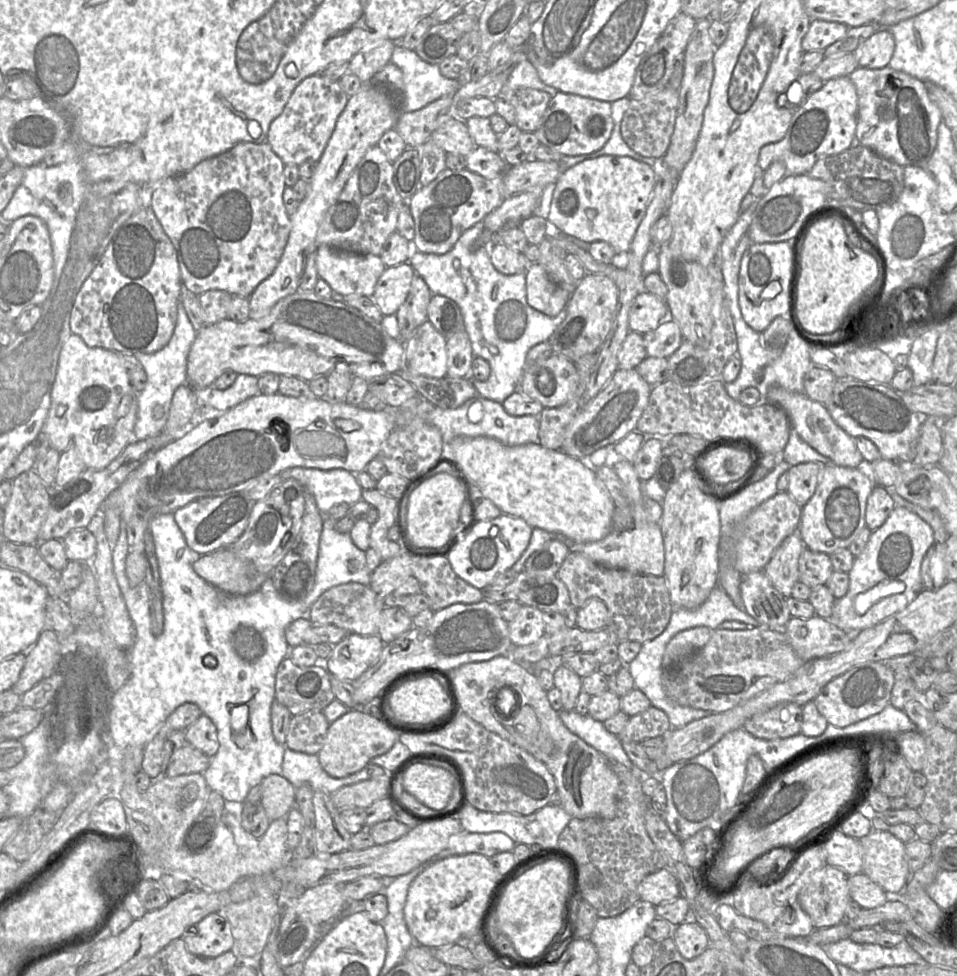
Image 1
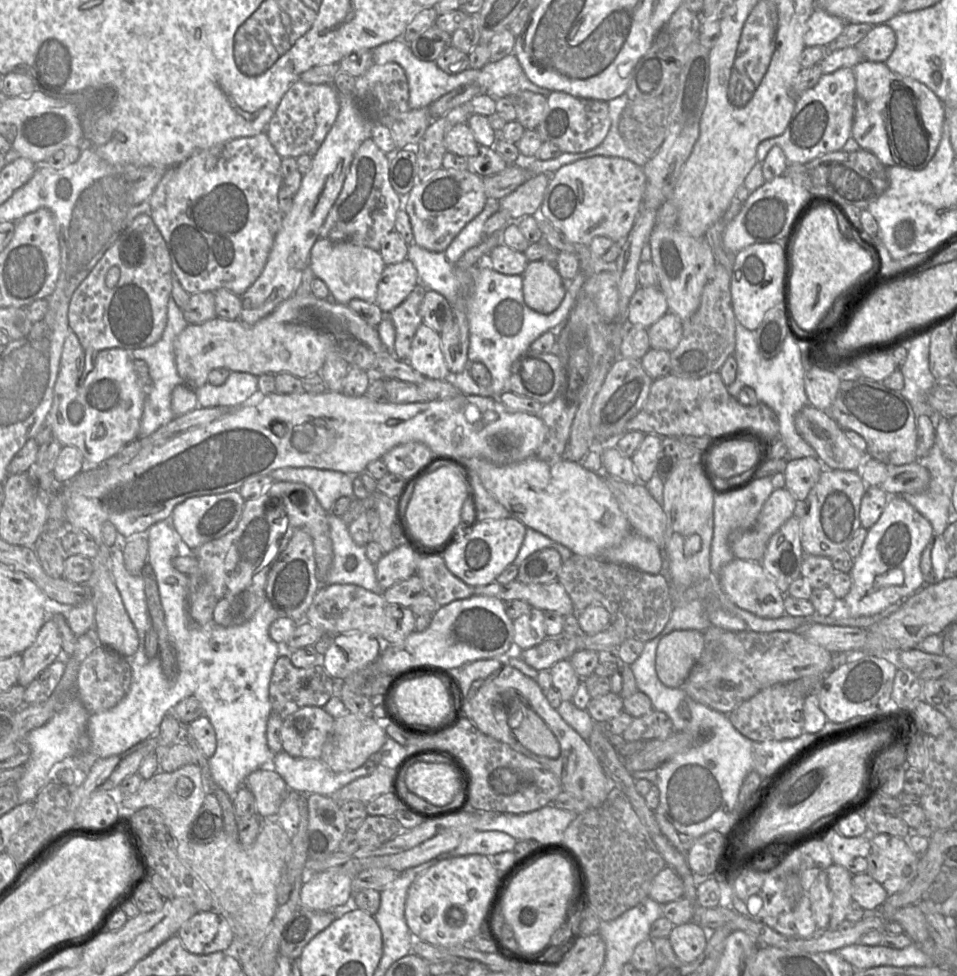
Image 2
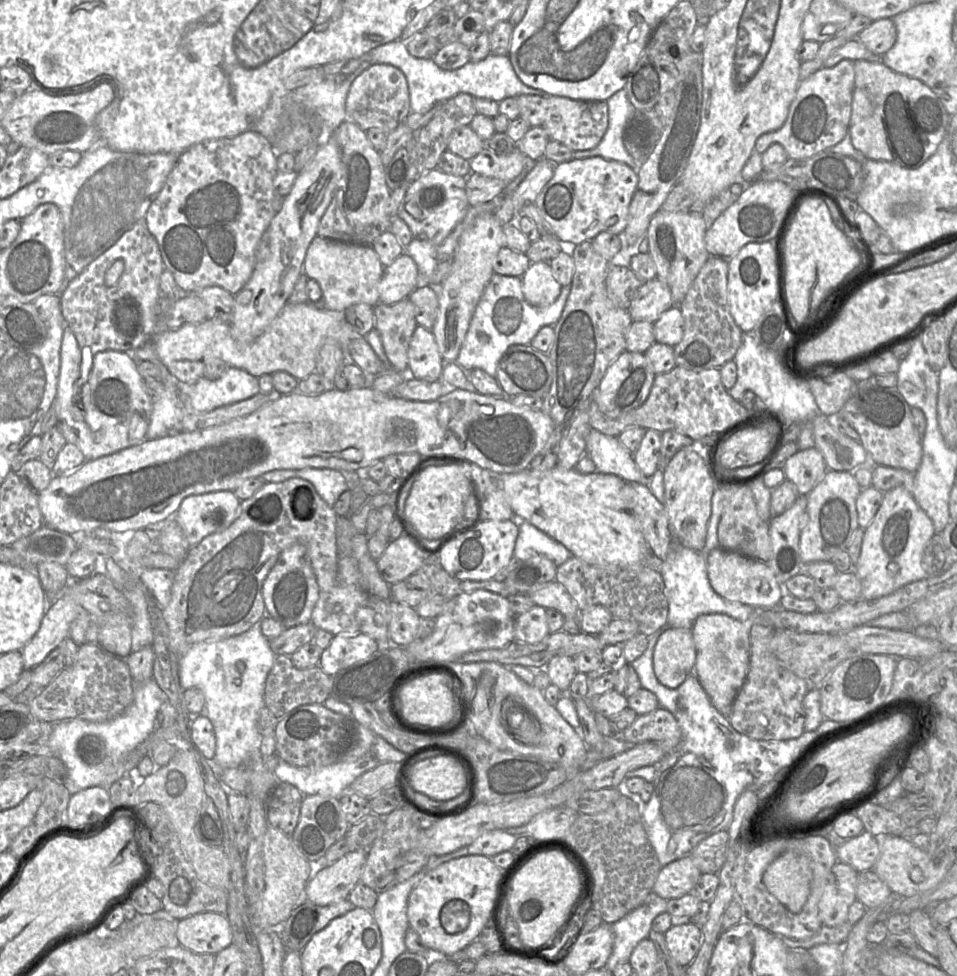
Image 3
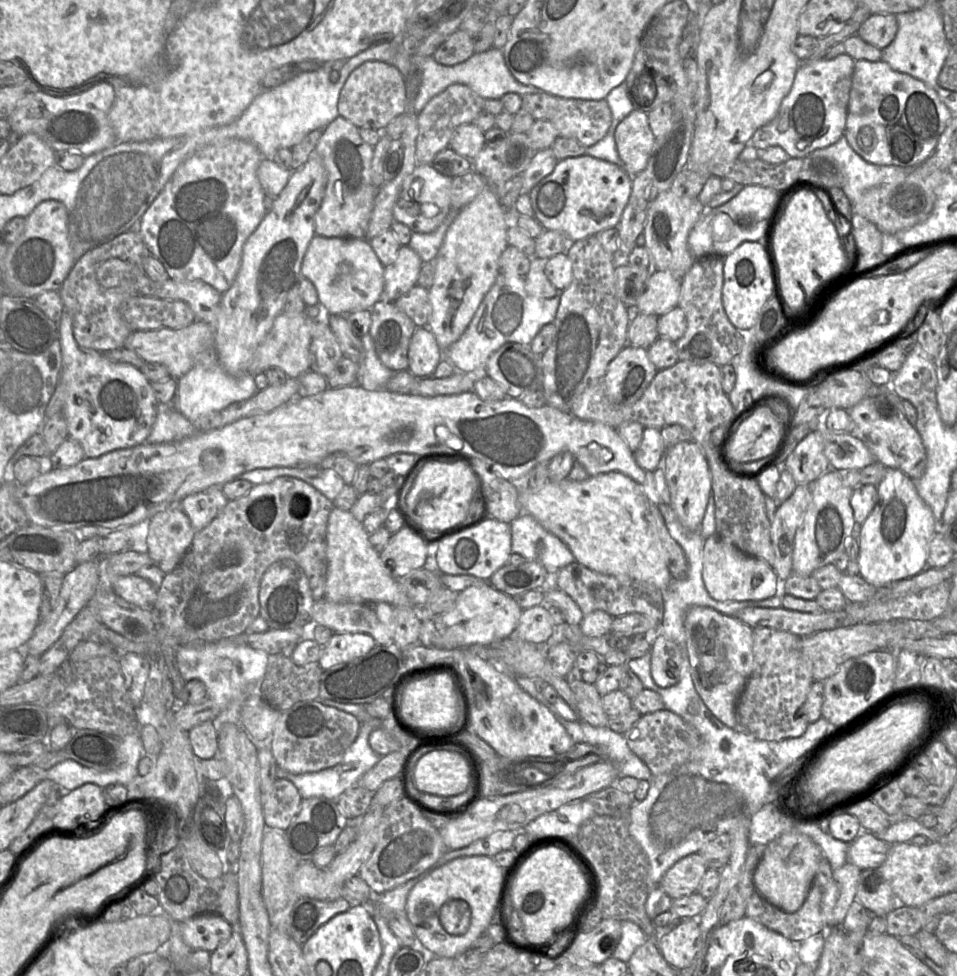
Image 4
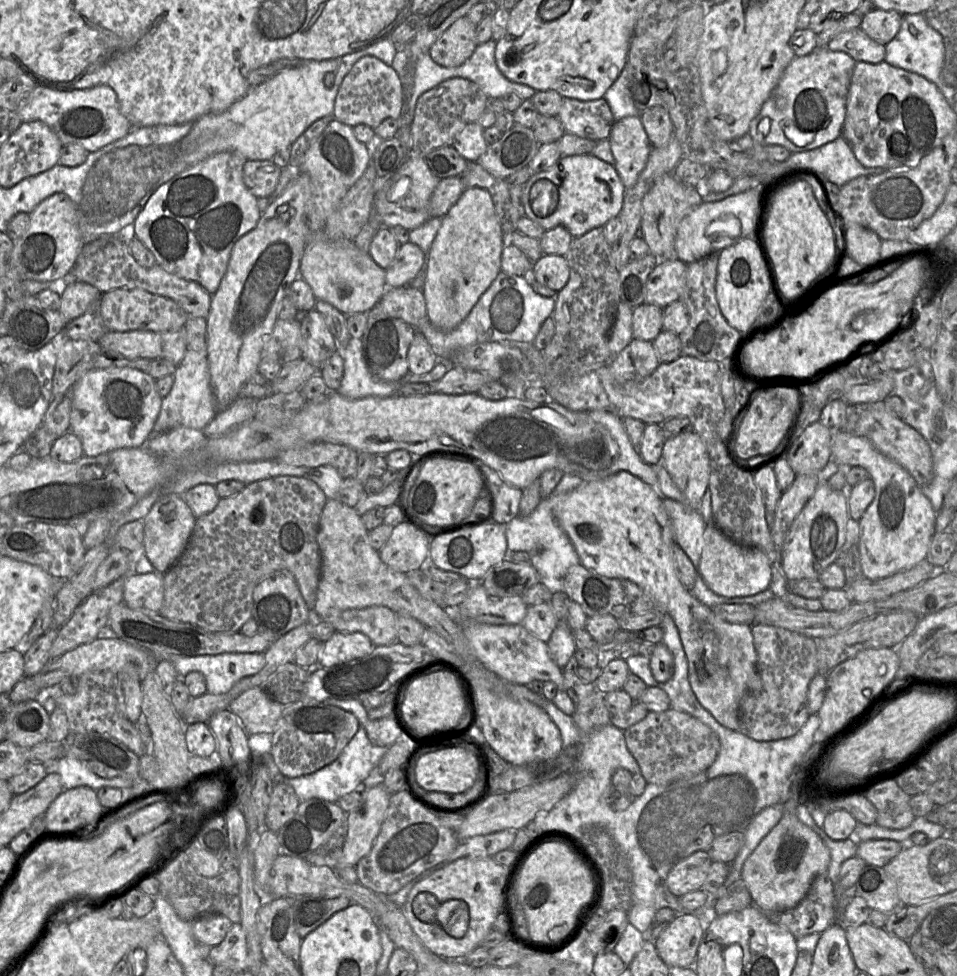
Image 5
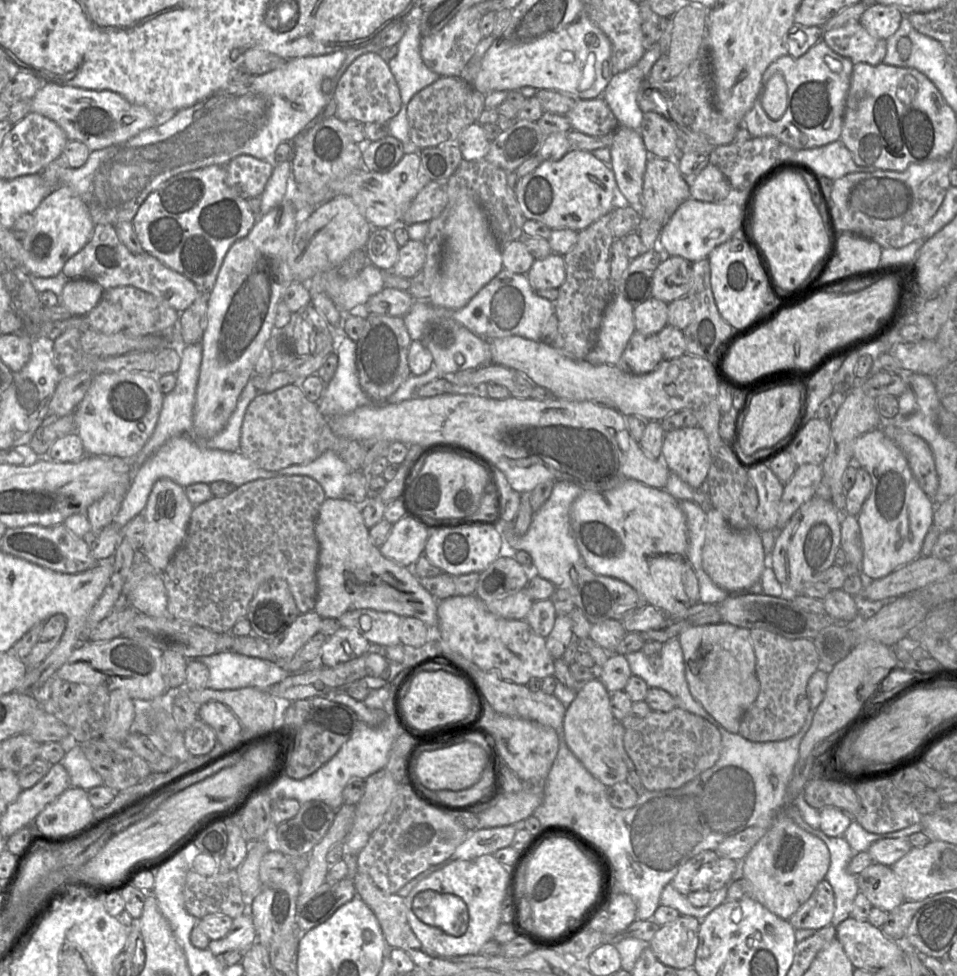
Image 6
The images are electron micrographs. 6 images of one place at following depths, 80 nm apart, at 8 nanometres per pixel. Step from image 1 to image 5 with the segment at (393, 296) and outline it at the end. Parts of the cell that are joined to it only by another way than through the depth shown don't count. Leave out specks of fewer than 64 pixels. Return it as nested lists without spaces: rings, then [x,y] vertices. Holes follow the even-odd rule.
[[[408,242],[399,246],[396,258],[386,269],[387,288],[408,286],[426,262],[426,253],[416,244]]]

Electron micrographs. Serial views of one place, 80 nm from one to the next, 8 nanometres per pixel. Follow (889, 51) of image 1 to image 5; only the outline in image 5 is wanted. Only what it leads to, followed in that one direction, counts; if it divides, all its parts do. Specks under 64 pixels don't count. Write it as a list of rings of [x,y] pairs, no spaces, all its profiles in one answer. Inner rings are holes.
[[[874,8],[862,17],[860,28],[876,42],[886,45],[899,32],[903,15],[895,10]]]

